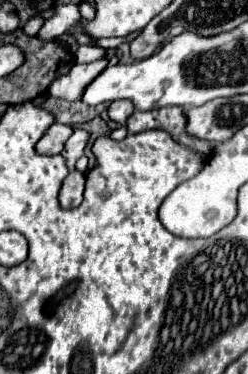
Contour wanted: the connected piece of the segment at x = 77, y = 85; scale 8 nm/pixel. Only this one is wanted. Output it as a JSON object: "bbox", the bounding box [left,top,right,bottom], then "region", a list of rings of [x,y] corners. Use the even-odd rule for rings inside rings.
{"bbox":[49,49,115,101],"region":[[[107,49],[107,55],[93,63],[73,65],[73,69],[67,75],[53,81],[53,85],[49,87],[49,95],[57,99],[65,99],[65,101],[81,101],[83,89],[87,89],[87,85],[95,77],[99,77],[99,73],[103,73],[111,57],[115,57],[115,49]]]}

